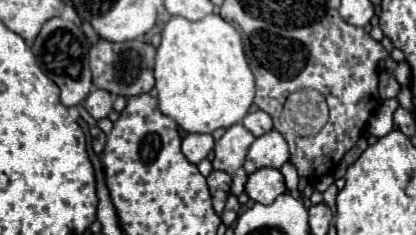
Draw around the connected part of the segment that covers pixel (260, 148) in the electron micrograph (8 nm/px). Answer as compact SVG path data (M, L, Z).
M272 129L266 135L256 137L256 141L252 143L248 151L244 169L246 173L252 173L263 167L280 169L289 160L289 157L289 147L286 145L284 135Z

